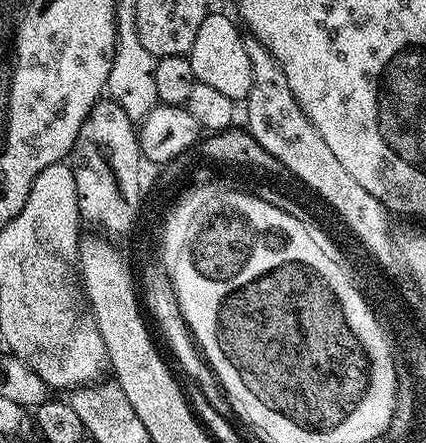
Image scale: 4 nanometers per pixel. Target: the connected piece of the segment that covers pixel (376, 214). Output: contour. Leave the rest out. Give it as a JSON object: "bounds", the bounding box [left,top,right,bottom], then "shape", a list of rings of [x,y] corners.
{"bounds":[243,35,397,261],"shape":[[[251,35],[244,36],[243,42],[249,51],[249,59],[253,67],[253,87],[245,102],[247,132],[253,135],[253,139],[257,139],[257,143],[261,143],[261,147],[265,147],[265,151],[269,151],[269,155],[273,155],[273,159],[277,159],[283,164],[283,168],[288,174],[292,173],[295,181],[304,181],[313,191],[317,191],[317,195],[321,195],[321,199],[327,201],[328,205],[339,214],[342,224],[346,228],[348,225],[359,236],[360,243],[371,252],[370,256],[375,261],[380,258],[389,259],[394,255],[397,245],[394,240],[391,241],[391,229],[387,226],[388,210],[383,208],[380,201],[373,199],[373,195],[369,195],[369,191],[365,191],[365,187],[361,187],[361,183],[357,183],[357,179],[353,179],[353,175],[349,175],[349,171],[345,171],[345,167],[341,167],[341,163],[337,163],[337,155],[333,155],[333,151],[329,151],[325,139],[321,139],[317,127],[313,127],[313,123],[297,103],[297,99],[289,87],[289,79],[285,79],[285,71],[281,71],[281,67],[271,57],[270,51],[260,47],[255,37]]]}

